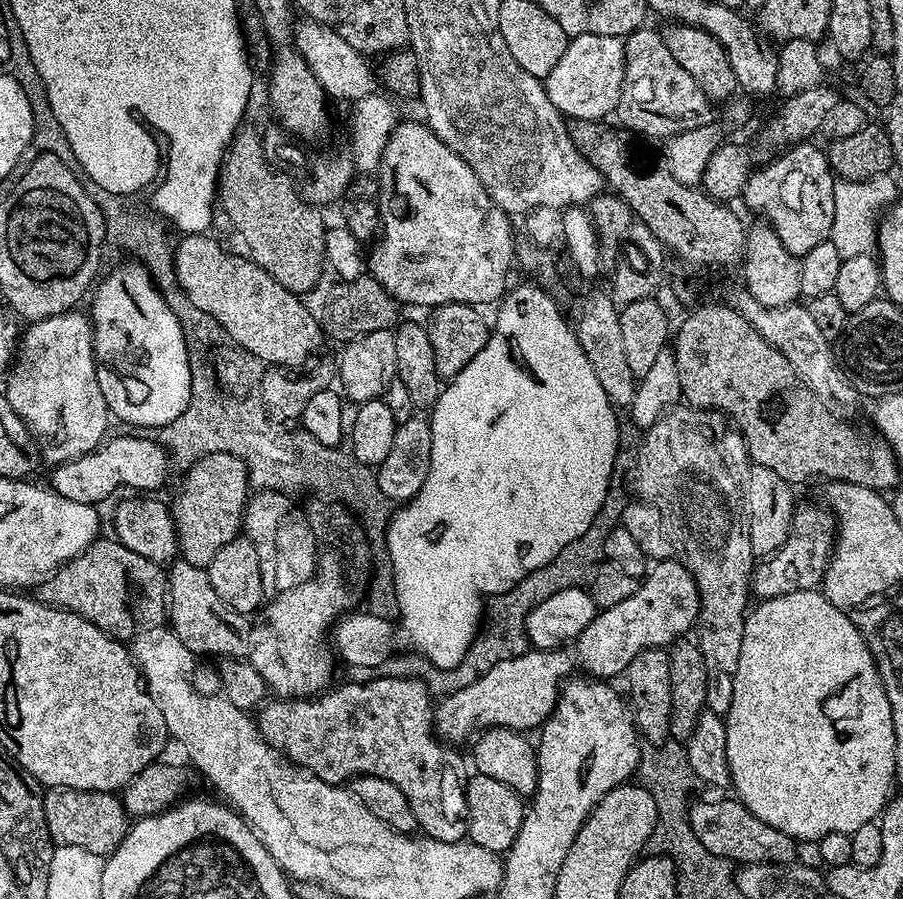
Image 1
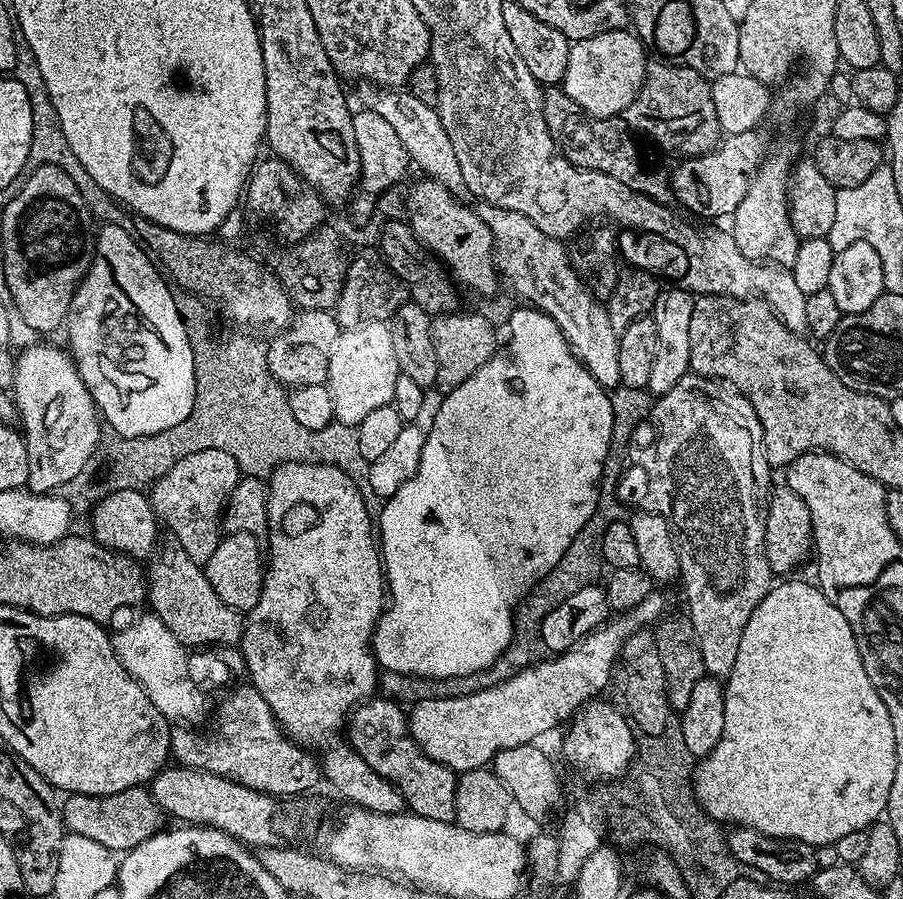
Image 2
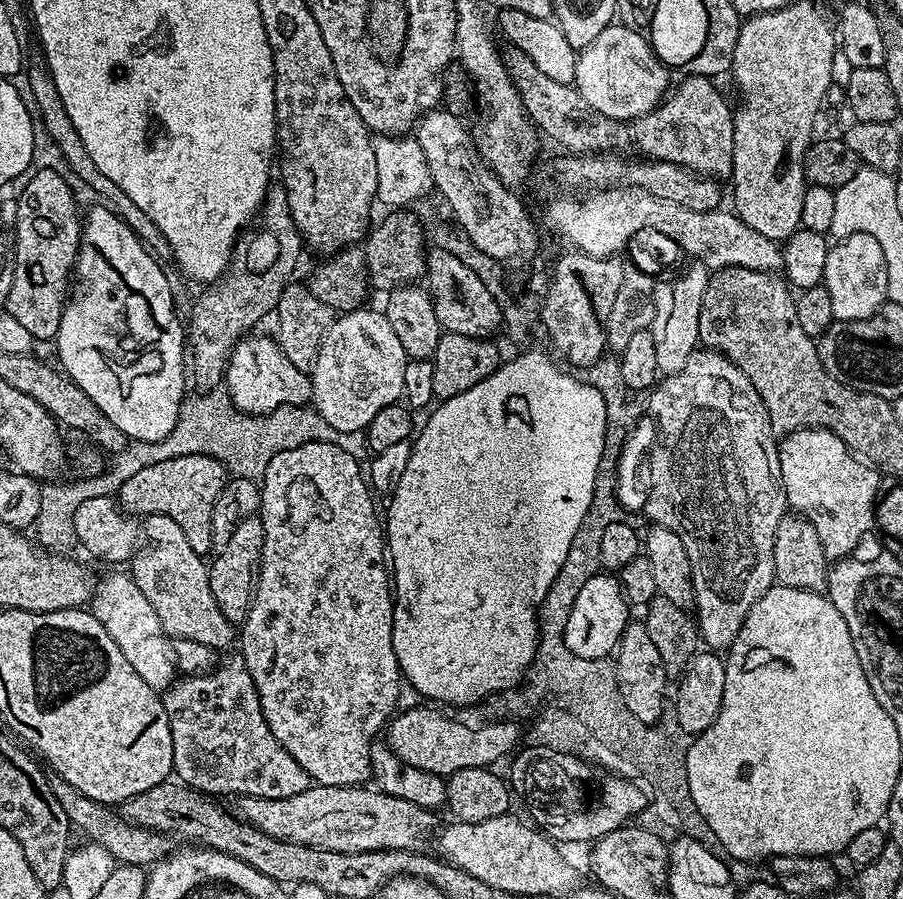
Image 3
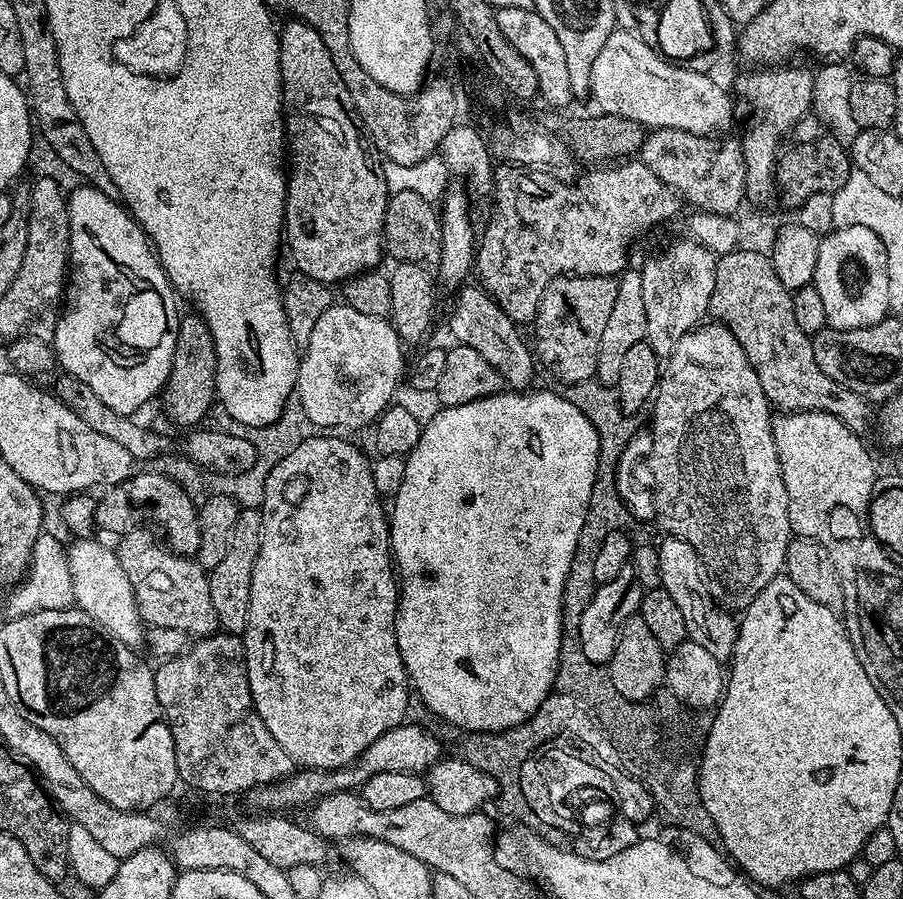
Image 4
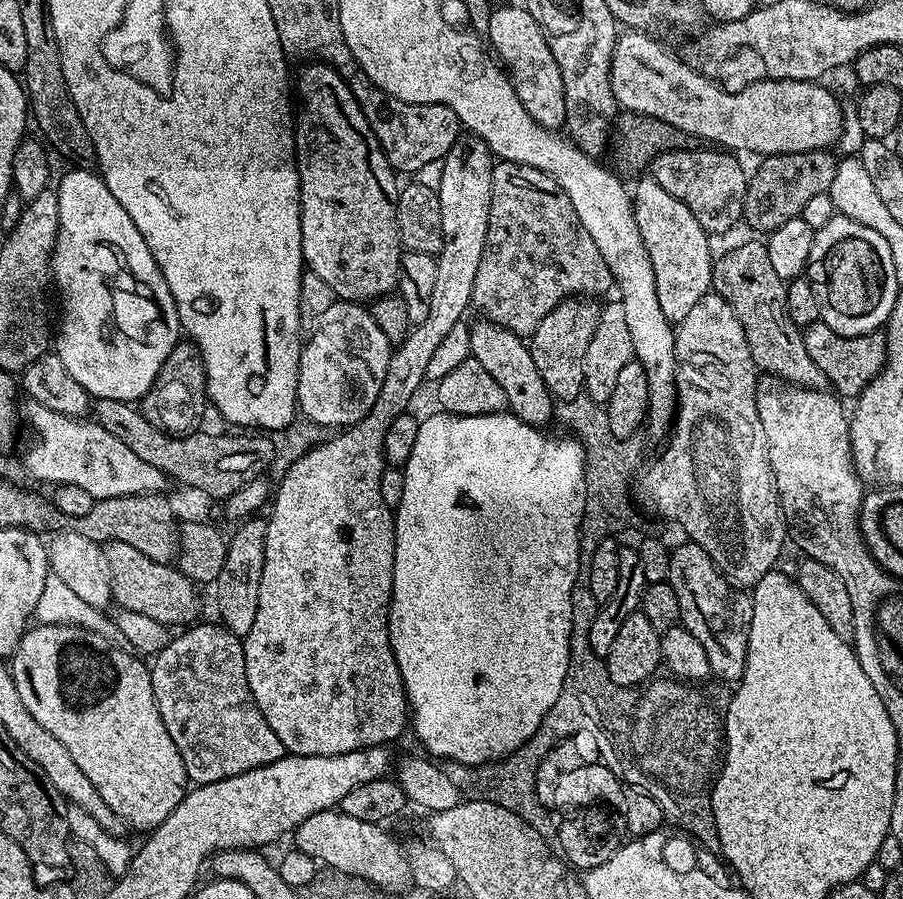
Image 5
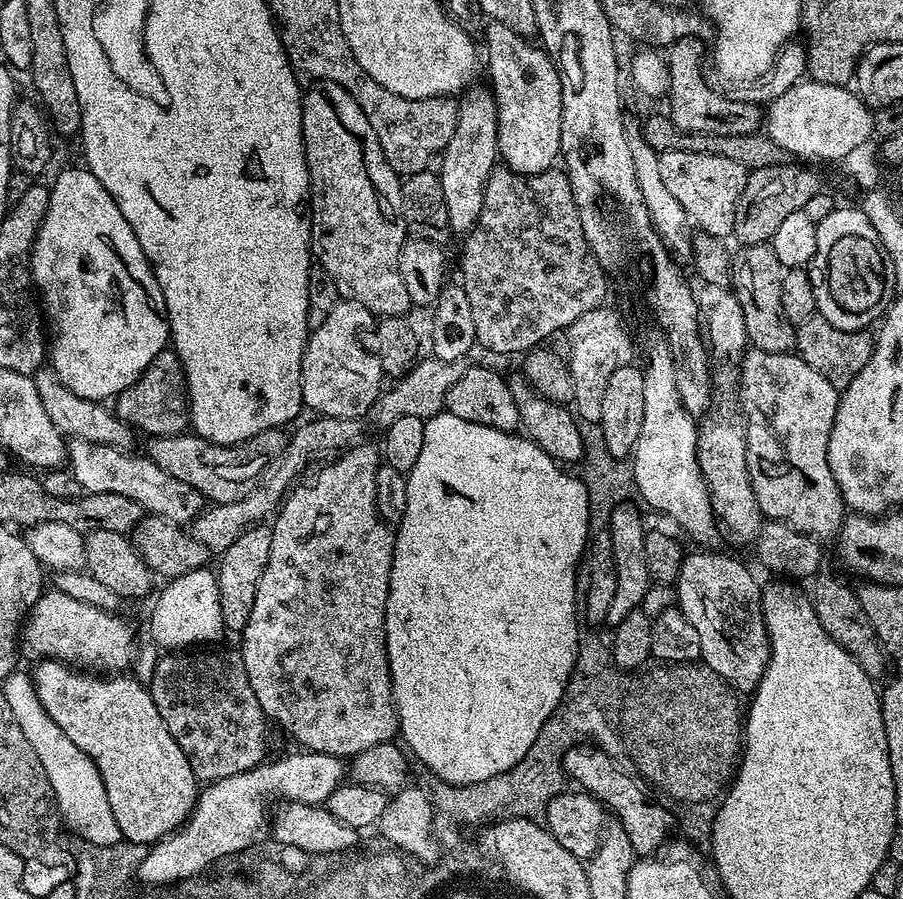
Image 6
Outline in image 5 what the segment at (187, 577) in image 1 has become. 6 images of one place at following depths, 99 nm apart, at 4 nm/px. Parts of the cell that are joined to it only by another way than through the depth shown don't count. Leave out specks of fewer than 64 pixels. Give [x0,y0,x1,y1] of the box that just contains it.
[103,540,200,626]

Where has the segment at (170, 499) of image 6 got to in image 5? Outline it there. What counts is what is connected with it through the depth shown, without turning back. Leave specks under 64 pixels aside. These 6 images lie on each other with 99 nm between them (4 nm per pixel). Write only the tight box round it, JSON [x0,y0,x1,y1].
[22,402,170,501]

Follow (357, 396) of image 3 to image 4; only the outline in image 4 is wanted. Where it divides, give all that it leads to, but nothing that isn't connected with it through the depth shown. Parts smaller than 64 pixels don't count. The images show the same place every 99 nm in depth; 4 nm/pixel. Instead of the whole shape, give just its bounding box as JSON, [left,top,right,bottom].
[294,302,406,430]

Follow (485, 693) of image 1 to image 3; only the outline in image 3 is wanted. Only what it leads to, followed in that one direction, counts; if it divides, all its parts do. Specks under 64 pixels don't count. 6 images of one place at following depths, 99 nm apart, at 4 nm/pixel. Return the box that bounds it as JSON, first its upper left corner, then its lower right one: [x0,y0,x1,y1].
[386,706,522,778]

